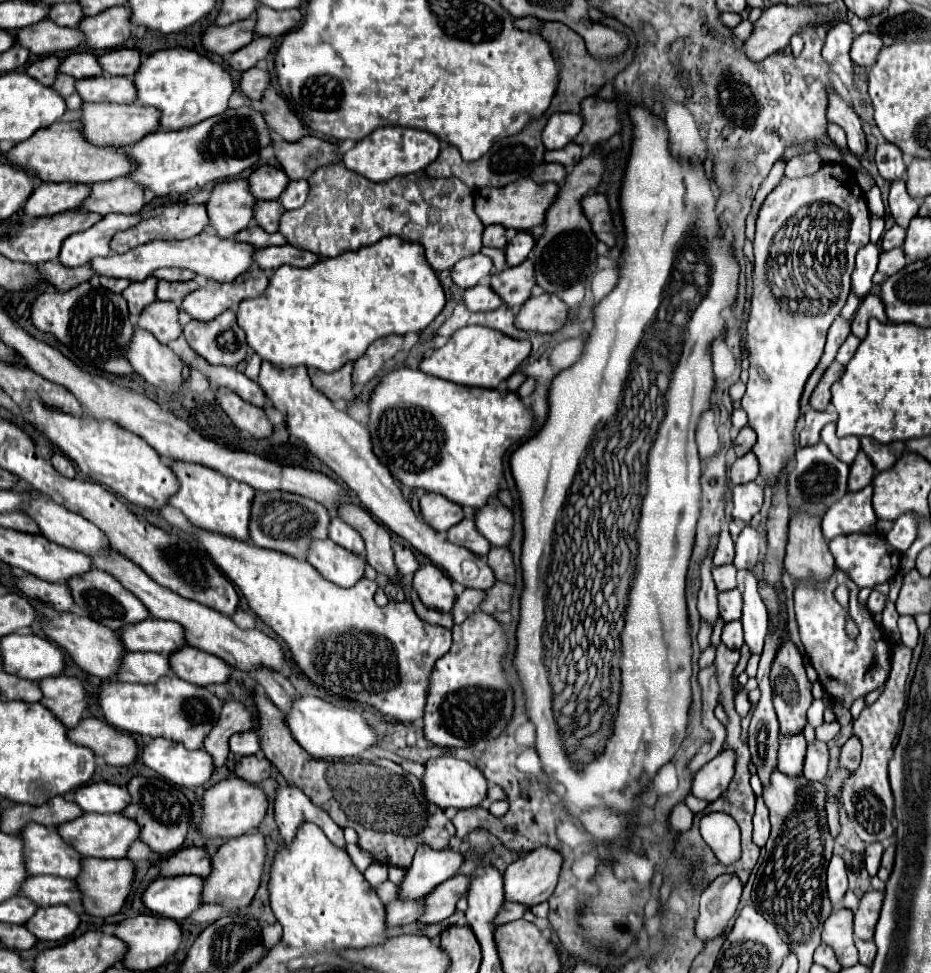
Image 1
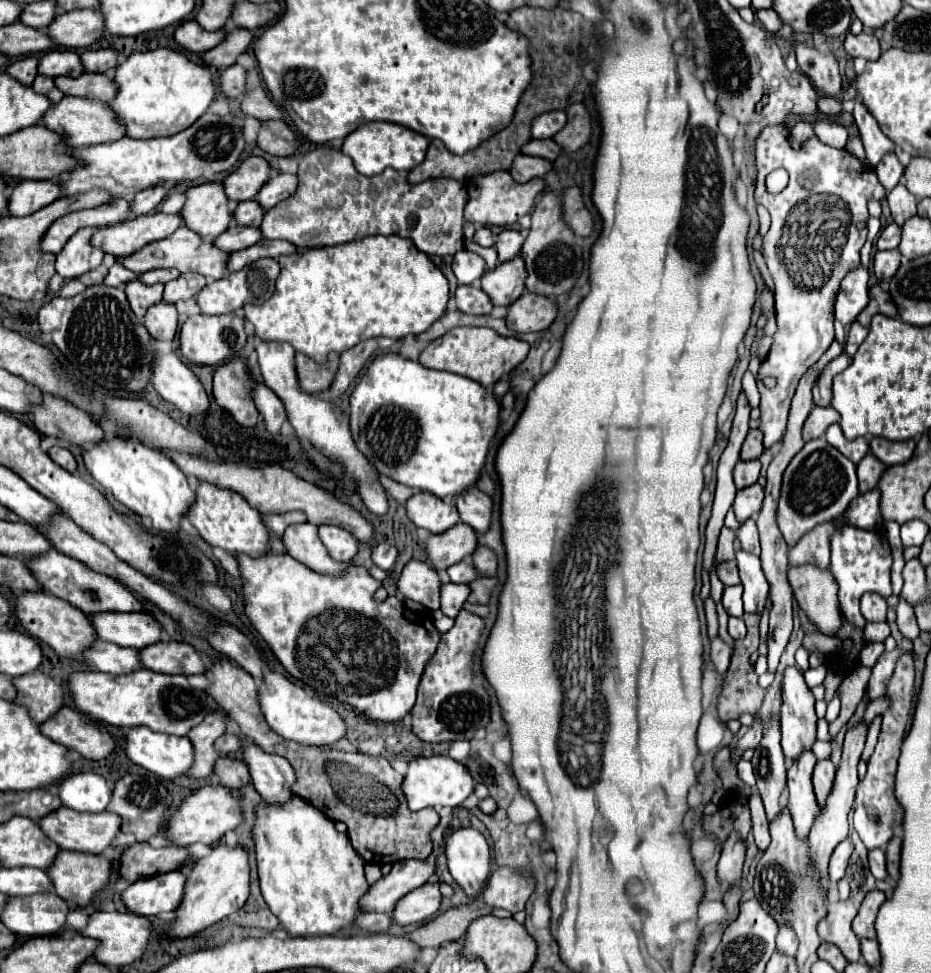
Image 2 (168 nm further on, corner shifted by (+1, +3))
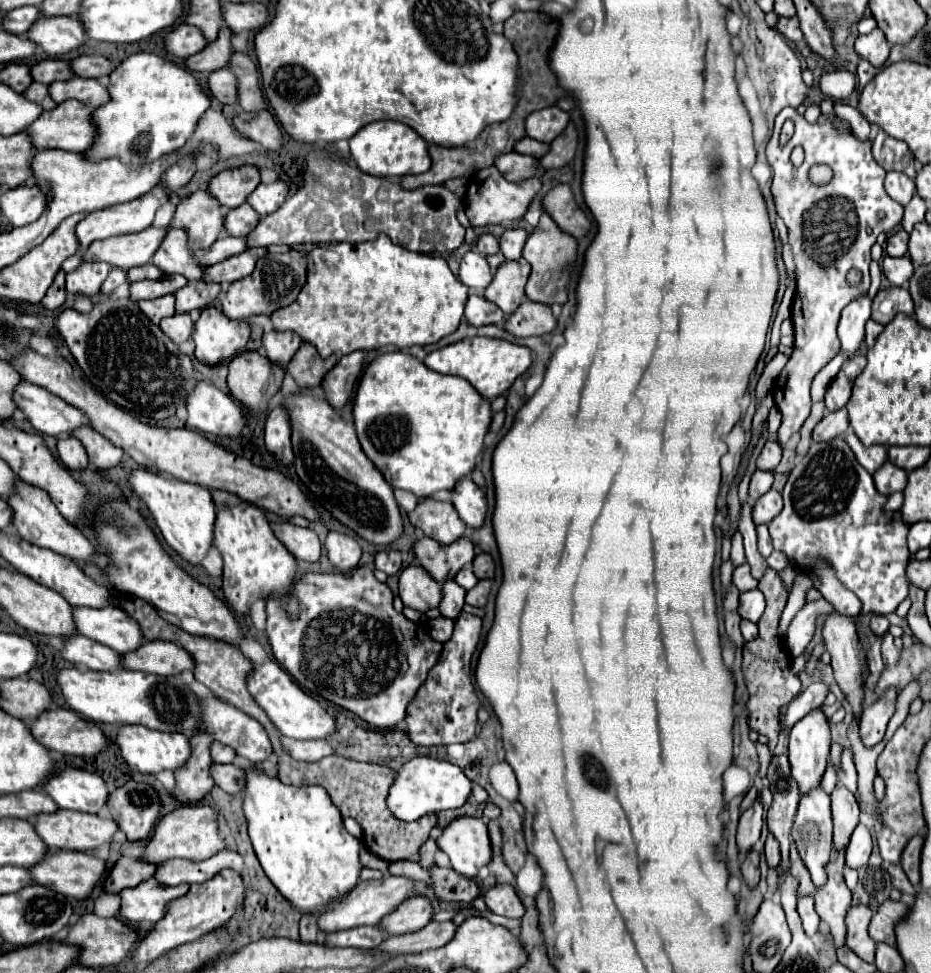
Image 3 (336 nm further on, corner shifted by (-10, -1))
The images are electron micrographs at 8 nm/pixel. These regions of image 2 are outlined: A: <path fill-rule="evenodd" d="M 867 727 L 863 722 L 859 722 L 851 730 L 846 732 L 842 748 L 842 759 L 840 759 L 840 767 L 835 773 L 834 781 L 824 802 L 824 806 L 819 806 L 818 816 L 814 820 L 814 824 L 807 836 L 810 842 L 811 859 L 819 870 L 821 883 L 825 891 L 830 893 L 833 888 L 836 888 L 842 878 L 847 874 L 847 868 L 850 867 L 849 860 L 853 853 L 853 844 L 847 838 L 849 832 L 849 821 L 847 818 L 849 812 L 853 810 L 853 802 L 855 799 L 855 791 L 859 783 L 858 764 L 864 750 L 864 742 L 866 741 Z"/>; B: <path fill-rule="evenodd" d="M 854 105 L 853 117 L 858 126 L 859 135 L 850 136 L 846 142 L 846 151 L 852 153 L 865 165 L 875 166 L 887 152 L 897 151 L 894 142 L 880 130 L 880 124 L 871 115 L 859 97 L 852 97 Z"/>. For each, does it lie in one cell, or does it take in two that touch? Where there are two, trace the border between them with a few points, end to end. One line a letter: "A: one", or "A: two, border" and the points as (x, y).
A: two, border (847, 838), (833, 849), (828, 859), (826, 873), (832, 888)
B: two, border (859, 135), (864, 150), (869, 164)

